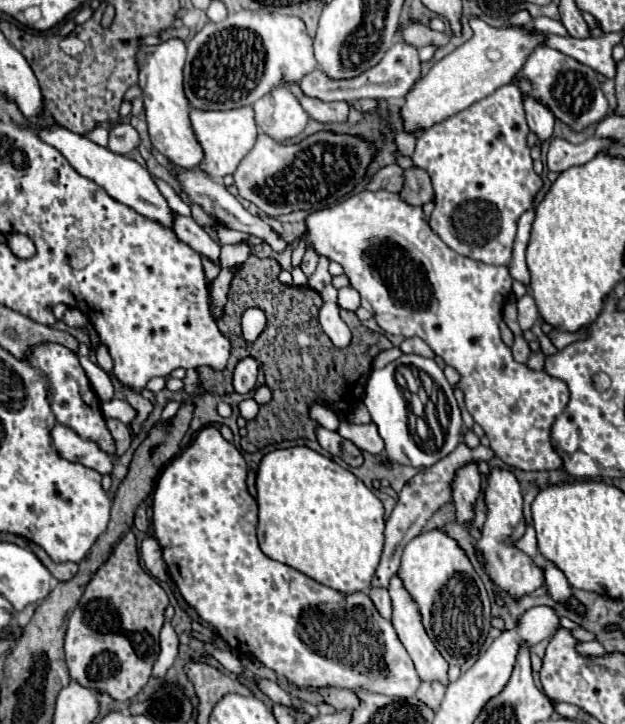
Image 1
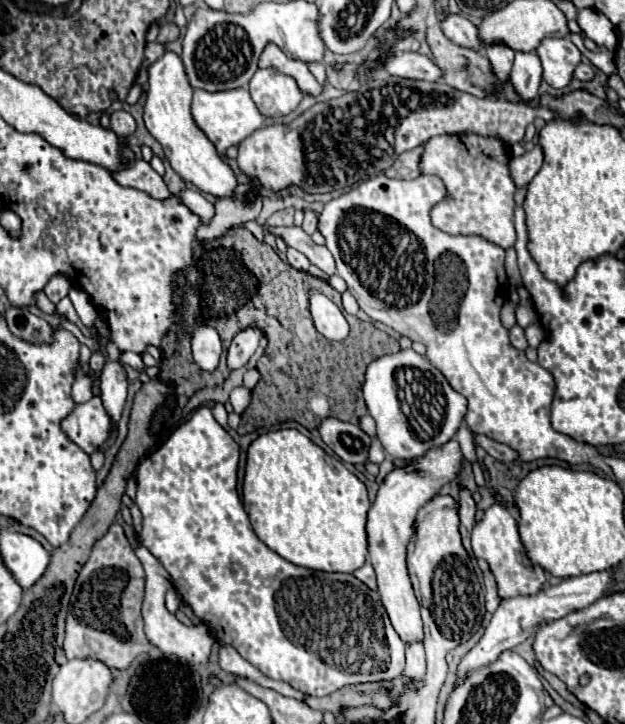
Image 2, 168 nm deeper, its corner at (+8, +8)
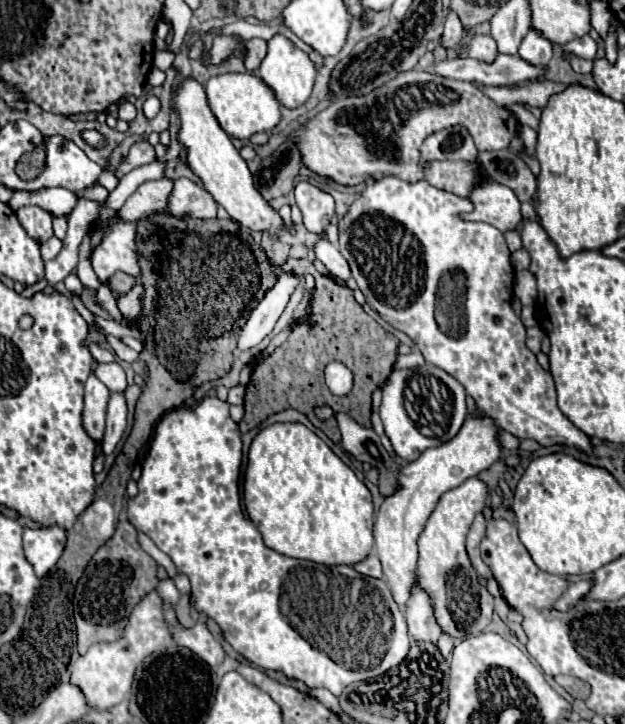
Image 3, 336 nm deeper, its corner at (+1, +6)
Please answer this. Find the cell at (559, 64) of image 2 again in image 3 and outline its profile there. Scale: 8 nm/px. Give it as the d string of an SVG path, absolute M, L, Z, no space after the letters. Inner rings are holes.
M588 34L582 36L582 38L576 38L572 42L568 42L564 46L566 54L576 54L580 58L586 58L586 60L594 60L596 58L596 50L598 50L598 42L592 40Z

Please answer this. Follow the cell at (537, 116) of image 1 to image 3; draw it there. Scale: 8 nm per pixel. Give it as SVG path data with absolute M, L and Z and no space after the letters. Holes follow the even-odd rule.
M528 30L520 44L520 56L536 66L546 66L552 58L552 42L546 42L538 30Z

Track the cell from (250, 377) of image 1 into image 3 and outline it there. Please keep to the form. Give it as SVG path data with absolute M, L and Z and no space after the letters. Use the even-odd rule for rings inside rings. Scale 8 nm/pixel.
M282 272L276 280L276 284L266 292L266 296L256 304L256 308L250 312L246 326L240 332L238 348L248 350L262 342L264 336L268 336L284 312L294 288L298 286L300 276L294 272Z

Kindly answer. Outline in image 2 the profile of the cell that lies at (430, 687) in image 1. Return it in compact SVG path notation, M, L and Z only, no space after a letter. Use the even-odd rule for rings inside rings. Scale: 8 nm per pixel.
M411 644L407 646L407 666L403 676L411 682L419 682L425 676L425 650L423 644Z

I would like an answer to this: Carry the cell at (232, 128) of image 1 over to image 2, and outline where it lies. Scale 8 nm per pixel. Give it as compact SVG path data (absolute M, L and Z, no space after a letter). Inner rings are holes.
M245 88L237 90L227 90L227 92L205 92L205 90L195 90L193 94L193 104L191 104L191 114L195 124L205 132L205 136L213 142L215 150L219 154L225 154L229 146L237 146L241 140L245 140L251 132L263 126L263 116L259 114L257 106L253 104L249 92Z

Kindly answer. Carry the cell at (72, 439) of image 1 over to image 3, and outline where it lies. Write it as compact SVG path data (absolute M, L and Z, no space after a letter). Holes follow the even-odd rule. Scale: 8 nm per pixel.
M90 374L84 382L84 428L96 442L100 442L104 436L108 400L110 390L94 374Z

